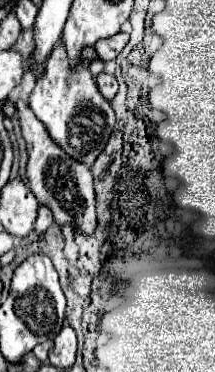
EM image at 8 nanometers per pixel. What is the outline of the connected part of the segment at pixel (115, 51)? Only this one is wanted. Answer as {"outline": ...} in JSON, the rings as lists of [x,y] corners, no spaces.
{"outline":[[[117,33],[113,37],[99,39],[95,43],[95,51],[97,51],[99,59],[111,61],[111,59],[115,59],[121,53],[121,49],[127,45],[127,41],[129,41],[129,33]]]}

